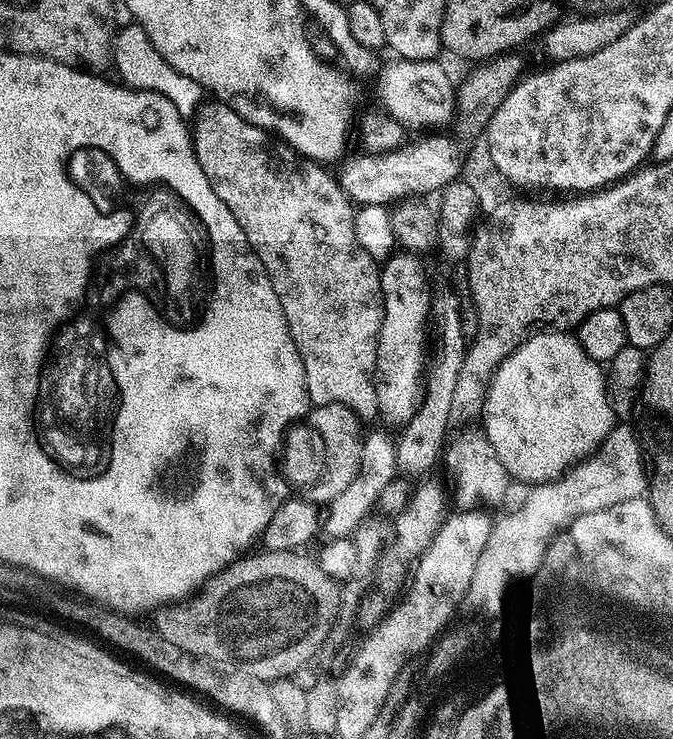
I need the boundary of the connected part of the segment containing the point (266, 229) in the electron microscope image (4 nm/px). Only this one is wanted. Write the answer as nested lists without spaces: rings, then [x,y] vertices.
[[[212,98],[207,102],[201,103],[196,109],[194,123],[190,128],[192,134],[192,145],[196,151],[198,162],[206,173],[206,179],[210,181],[210,186],[214,186],[214,194],[226,202],[230,214],[242,226],[242,234],[246,234],[246,242],[252,248],[254,254],[262,262],[270,282],[274,286],[274,294],[278,294],[278,302],[282,302],[282,314],[286,318],[286,326],[294,338],[294,346],[298,346],[298,354],[302,358],[302,366],[306,374],[306,390],[308,391],[308,402],[312,406],[326,406],[327,404],[341,404],[348,407],[361,421],[376,420],[379,417],[378,394],[376,393],[376,338],[380,334],[382,318],[384,317],[384,299],[380,289],[380,268],[378,262],[370,256],[359,245],[358,238],[355,237],[355,216],[357,209],[351,200],[342,190],[339,179],[327,172],[323,163],[308,159],[294,151],[289,144],[277,143],[277,148],[271,144],[269,133],[264,129],[246,122],[230,106],[220,103],[219,100]]]

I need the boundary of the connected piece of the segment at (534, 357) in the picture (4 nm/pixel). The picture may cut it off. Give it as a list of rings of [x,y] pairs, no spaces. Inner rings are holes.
[[[549,330],[538,332],[518,345],[514,354],[498,366],[484,399],[482,432],[494,446],[498,462],[506,466],[509,477],[513,481],[521,480],[524,486],[535,486],[559,479],[576,464],[588,459],[604,443],[617,420],[608,400],[605,369],[588,357],[571,331]]]

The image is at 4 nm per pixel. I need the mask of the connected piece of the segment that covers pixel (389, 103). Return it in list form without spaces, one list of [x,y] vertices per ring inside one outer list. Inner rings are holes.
[[[393,59],[393,64],[384,68],[380,76],[380,96],[384,99],[383,111],[393,116],[398,122],[402,122],[409,129],[424,128],[420,130],[436,130],[439,124],[447,122],[454,114],[454,80],[448,77],[446,69],[436,60],[402,60]]]

